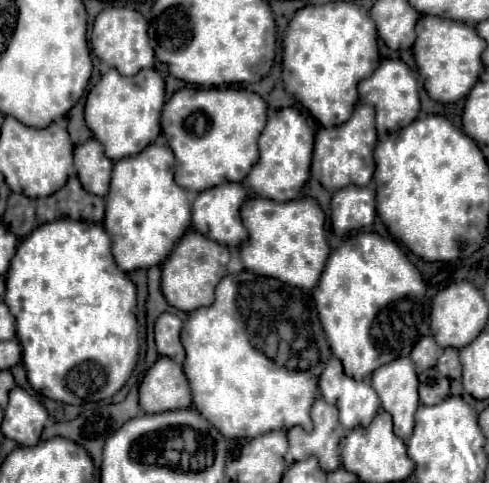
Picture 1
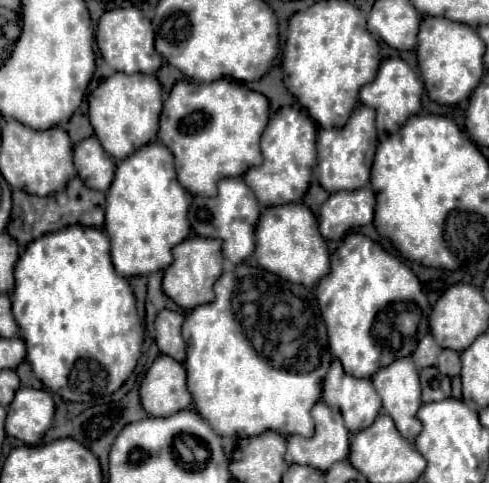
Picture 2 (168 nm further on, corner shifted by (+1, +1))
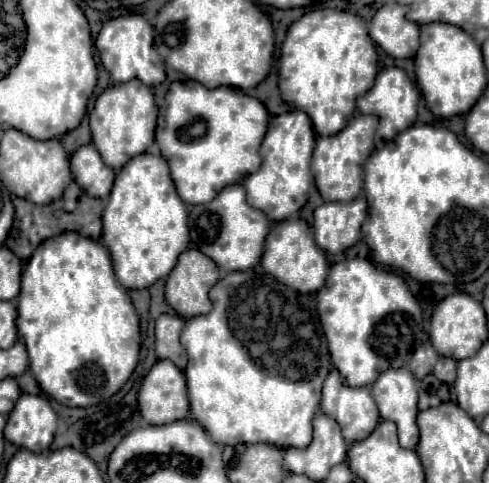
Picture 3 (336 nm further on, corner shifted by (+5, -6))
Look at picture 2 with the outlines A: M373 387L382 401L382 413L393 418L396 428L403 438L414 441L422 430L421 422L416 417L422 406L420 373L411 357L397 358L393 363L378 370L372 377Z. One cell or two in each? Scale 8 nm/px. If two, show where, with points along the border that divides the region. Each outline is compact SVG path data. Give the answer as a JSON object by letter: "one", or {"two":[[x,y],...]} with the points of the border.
{"A":"one"}

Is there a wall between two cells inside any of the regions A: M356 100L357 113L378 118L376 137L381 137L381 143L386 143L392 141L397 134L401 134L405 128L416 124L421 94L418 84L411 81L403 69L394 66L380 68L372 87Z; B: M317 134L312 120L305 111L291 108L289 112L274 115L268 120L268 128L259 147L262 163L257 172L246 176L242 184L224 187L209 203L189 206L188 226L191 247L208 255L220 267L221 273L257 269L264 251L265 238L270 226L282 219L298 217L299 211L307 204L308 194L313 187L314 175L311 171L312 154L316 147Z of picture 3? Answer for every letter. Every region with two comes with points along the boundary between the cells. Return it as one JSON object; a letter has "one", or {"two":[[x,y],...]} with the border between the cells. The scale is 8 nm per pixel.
{"A":"one","B":{"two":[[242,183],[247,202],[260,210],[272,223]]}}

